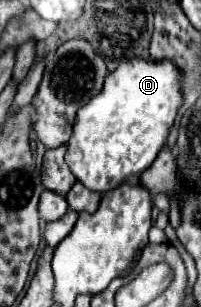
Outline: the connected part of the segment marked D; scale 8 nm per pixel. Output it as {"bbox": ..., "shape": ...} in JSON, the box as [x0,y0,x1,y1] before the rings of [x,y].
{"bbox":[66,59,182,193],"shape":[[[146,59],[126,61],[106,77],[100,95],[78,111],[68,141],[66,163],[84,187],[106,193],[152,165],[182,103],[178,77],[178,69],[170,61],[152,63]]]}

